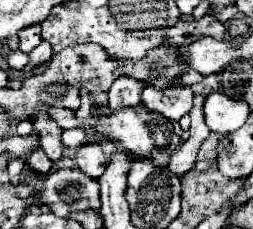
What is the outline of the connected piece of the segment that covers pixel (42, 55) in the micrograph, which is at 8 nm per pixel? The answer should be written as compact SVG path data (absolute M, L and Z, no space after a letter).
M41 41L41 43L29 53L29 59L31 59L31 61L29 61L29 65L25 67L25 71L31 71L31 67L35 67L35 65L39 65L39 63L43 63L43 61L49 61L51 55L53 55L51 43Z

